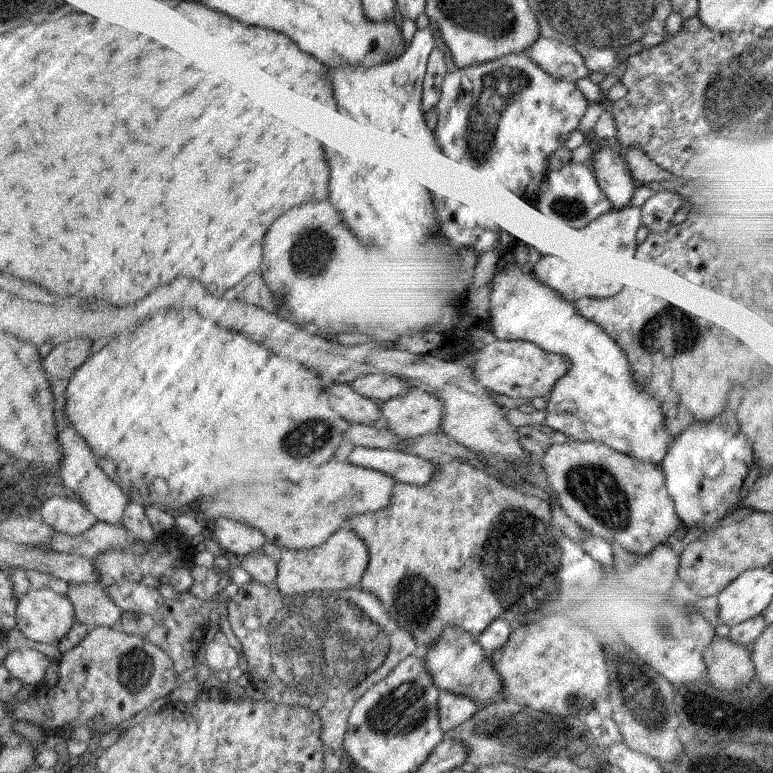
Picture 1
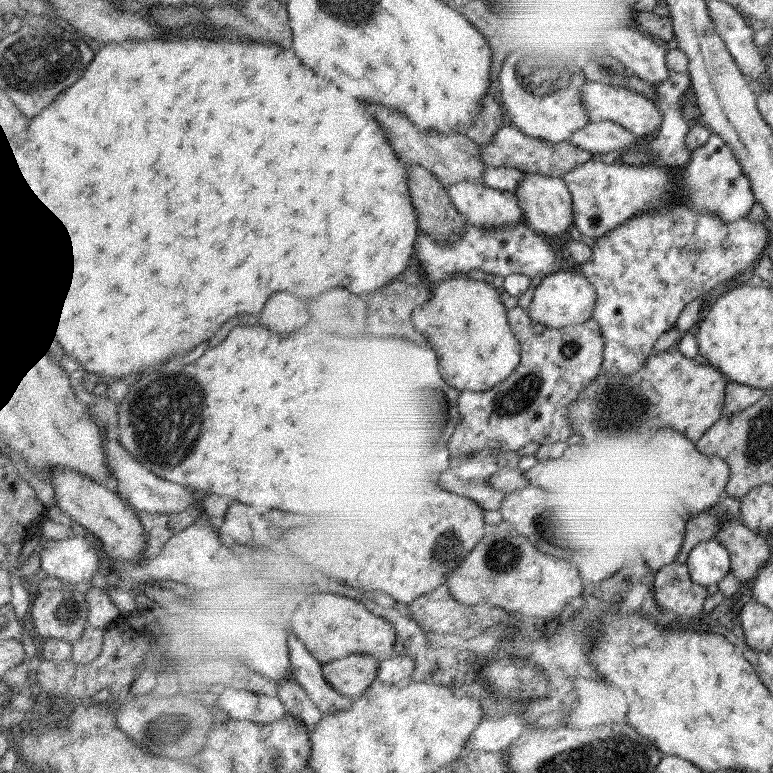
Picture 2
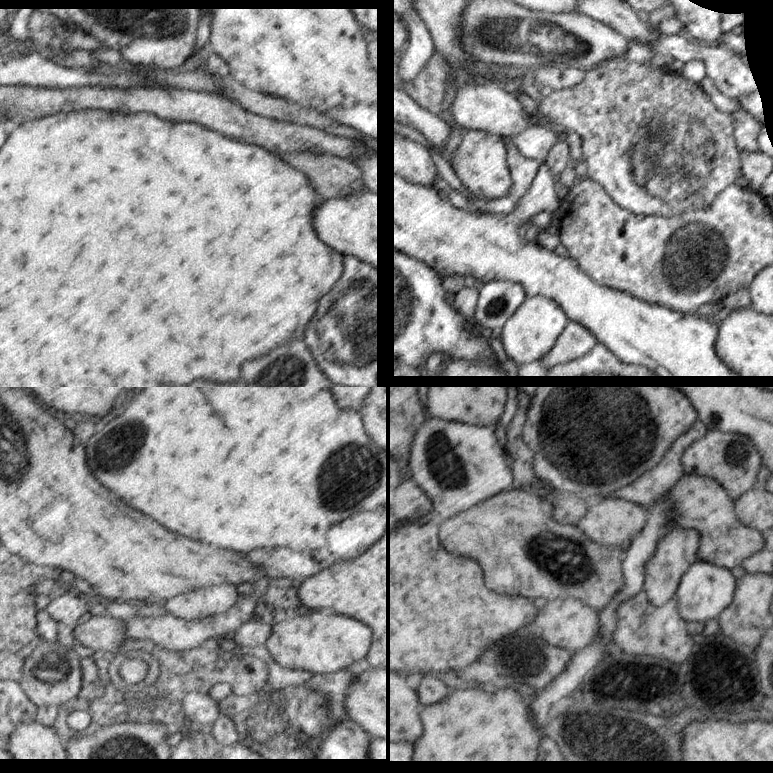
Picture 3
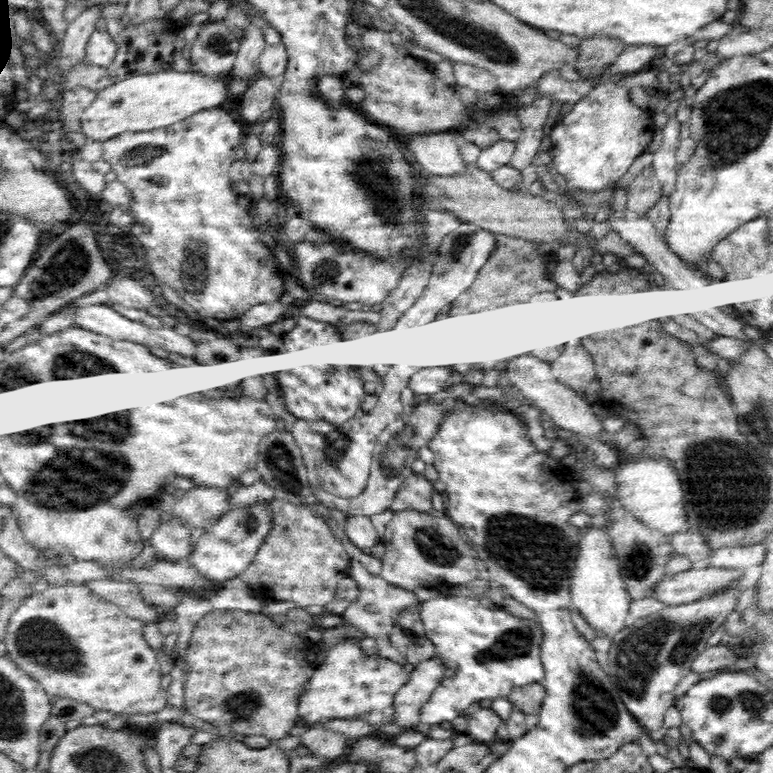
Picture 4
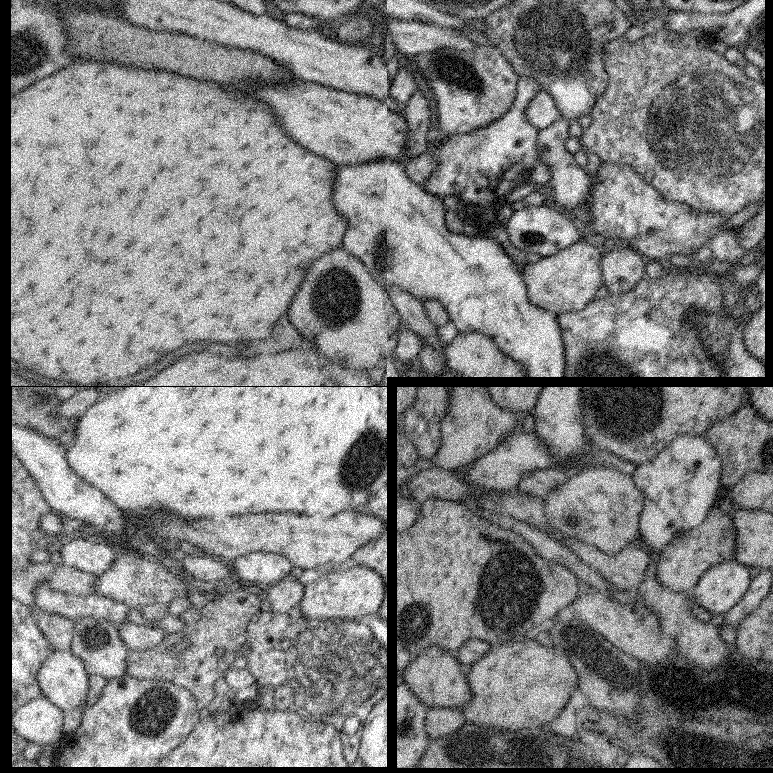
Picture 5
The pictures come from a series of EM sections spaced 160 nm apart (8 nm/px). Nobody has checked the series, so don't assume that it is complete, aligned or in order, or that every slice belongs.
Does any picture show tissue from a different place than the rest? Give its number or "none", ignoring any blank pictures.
4

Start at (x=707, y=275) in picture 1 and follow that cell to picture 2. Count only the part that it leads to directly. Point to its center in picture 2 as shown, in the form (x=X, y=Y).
(x=616, y=414)

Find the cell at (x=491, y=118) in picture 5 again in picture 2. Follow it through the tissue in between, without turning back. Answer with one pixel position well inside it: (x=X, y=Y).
(x=547, y=202)

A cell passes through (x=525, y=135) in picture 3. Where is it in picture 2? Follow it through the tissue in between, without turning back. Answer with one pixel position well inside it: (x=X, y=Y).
(x=599, y=138)

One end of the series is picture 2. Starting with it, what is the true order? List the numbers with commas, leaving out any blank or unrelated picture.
2, 3, 5, 1

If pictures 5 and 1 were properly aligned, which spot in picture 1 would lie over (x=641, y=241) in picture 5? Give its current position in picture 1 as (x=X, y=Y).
(x=673, y=200)

